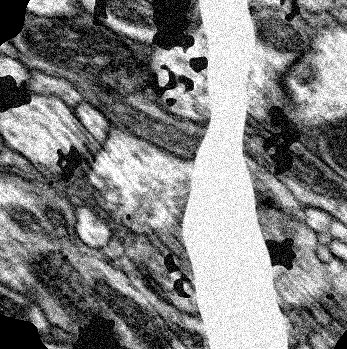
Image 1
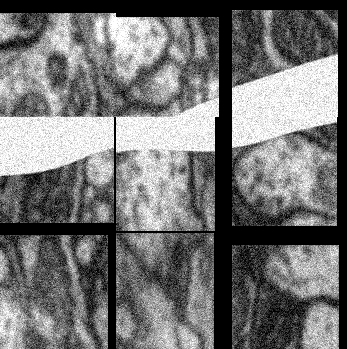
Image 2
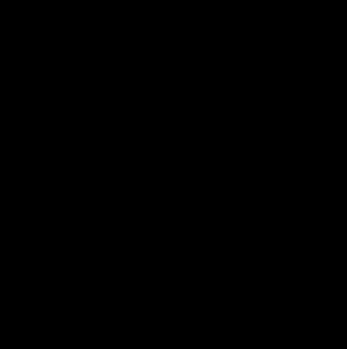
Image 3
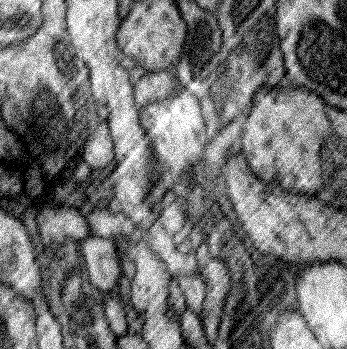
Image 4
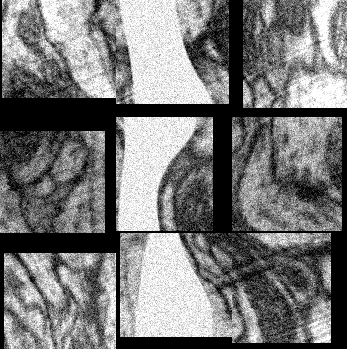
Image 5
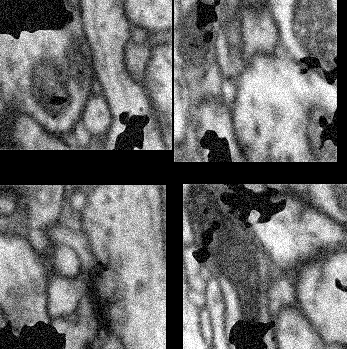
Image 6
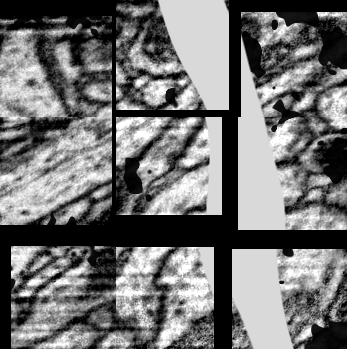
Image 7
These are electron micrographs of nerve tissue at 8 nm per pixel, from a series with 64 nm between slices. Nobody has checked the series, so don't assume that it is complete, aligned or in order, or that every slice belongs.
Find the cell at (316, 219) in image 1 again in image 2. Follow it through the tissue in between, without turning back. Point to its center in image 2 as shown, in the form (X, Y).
(192, 345)

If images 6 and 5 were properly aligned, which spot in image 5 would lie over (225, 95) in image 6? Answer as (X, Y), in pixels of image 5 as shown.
(276, 96)

